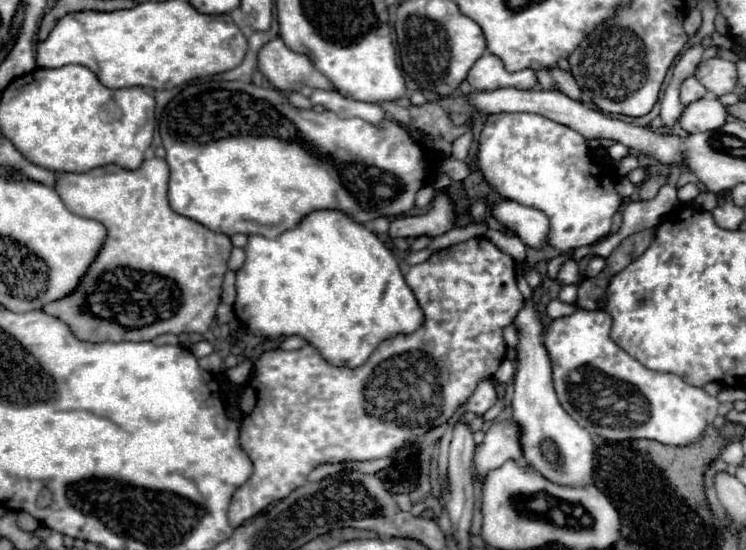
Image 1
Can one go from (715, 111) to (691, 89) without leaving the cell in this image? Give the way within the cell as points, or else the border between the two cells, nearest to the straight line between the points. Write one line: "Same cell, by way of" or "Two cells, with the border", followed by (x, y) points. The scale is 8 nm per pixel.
Two cells, with the border (686, 106), (690, 105), (691, 103), (695, 103), (695, 101), (699, 101), (699, 99), (703, 99), (703, 97), (706, 97), (709, 93)

